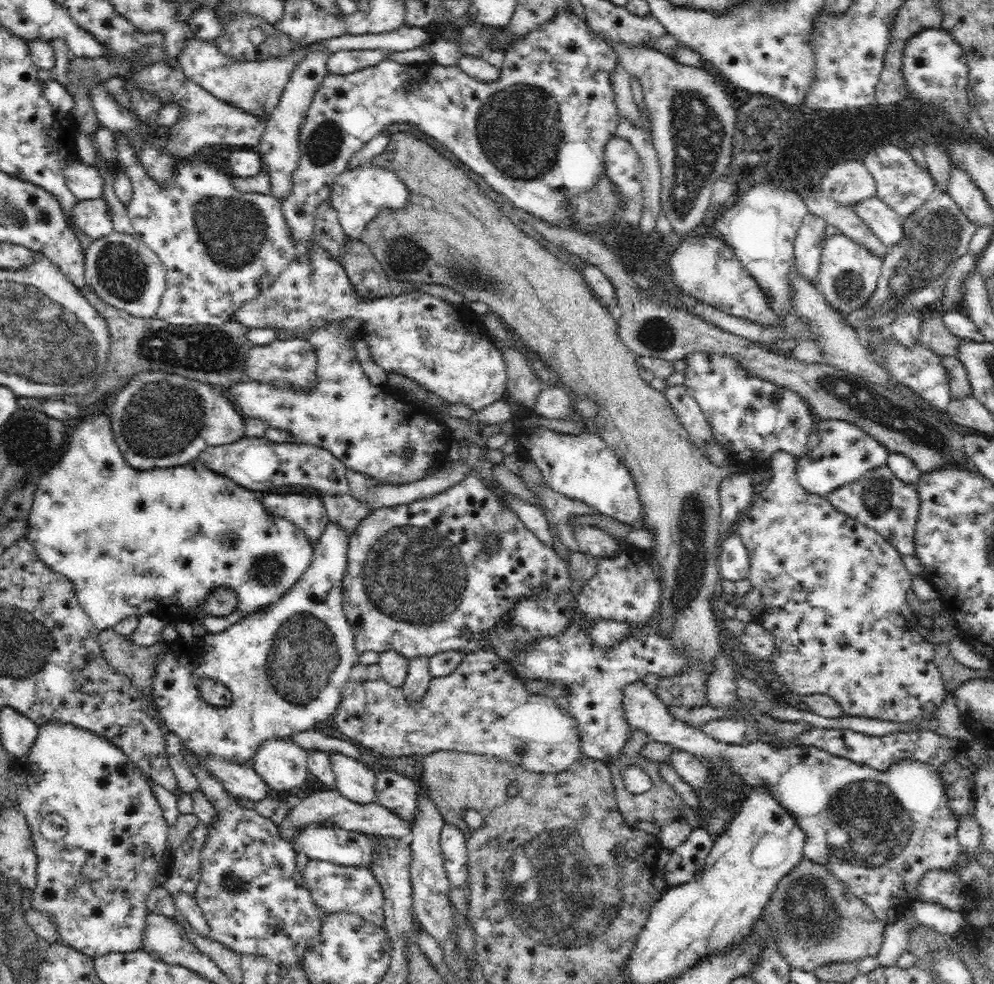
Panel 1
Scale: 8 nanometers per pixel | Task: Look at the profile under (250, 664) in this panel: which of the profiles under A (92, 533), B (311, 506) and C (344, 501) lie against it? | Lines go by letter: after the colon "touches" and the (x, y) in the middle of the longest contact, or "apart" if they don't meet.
A: touches (268, 604)
B: touches (321, 534)
C: touches (341, 528)

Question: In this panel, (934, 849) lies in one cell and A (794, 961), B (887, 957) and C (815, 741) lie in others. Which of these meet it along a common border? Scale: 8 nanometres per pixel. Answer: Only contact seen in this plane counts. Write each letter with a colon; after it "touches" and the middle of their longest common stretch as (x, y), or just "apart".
A: touches (846, 888)
B: touches (895, 921)
C: touches (890, 767)

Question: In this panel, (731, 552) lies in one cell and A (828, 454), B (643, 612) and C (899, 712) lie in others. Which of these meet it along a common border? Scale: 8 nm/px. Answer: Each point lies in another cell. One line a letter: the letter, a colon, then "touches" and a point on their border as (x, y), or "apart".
A: apart
B: apart
C: touches (747, 553)

